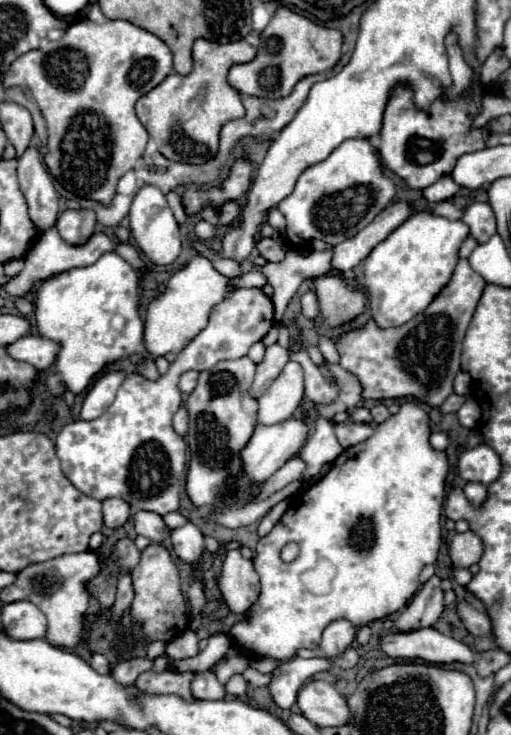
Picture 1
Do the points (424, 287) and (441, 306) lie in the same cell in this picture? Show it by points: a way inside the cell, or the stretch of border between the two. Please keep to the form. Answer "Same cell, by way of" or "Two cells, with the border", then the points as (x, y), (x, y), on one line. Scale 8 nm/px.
Two cells, with the border (373, 319), (378, 324), (378, 327), (381, 328), (401, 327), (404, 323), (408, 323), (410, 319), (414, 319), (450, 283), (459, 258)

